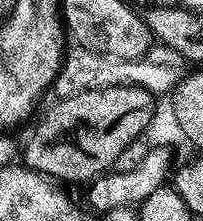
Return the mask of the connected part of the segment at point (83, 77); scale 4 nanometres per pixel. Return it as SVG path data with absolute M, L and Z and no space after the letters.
M78 45L72 46L72 48L72 51L70 48L64 54L63 64L59 66L59 72L53 84L56 100L68 99L77 93L96 91L106 87L140 87L152 97L170 96L185 78L183 58L173 49L162 45L152 46L146 55L141 55L138 59L117 57L113 53L94 51Z

